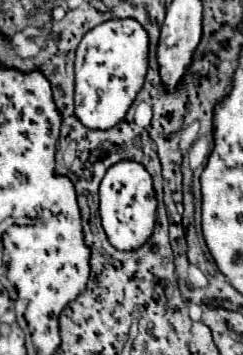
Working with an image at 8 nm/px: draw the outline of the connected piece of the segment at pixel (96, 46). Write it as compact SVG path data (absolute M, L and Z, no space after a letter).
M133 18L107 20L83 36L75 56L75 116L81 124L93 130L109 130L125 118L145 82L147 48L147 32Z

